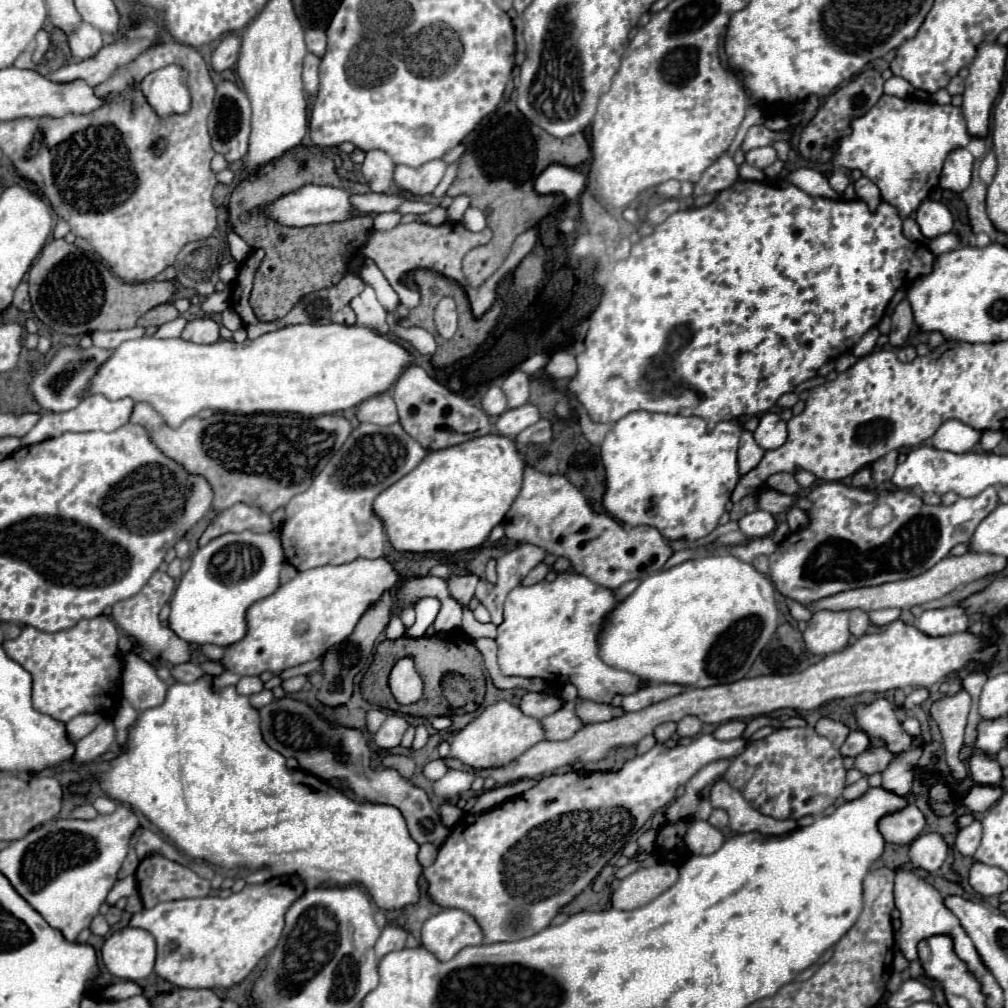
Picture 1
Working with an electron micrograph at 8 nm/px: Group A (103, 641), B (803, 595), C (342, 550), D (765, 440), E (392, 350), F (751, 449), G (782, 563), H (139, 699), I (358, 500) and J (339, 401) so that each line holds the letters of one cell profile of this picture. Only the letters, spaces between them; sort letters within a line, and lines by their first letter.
A
B G
C I
D
E J
F
H

